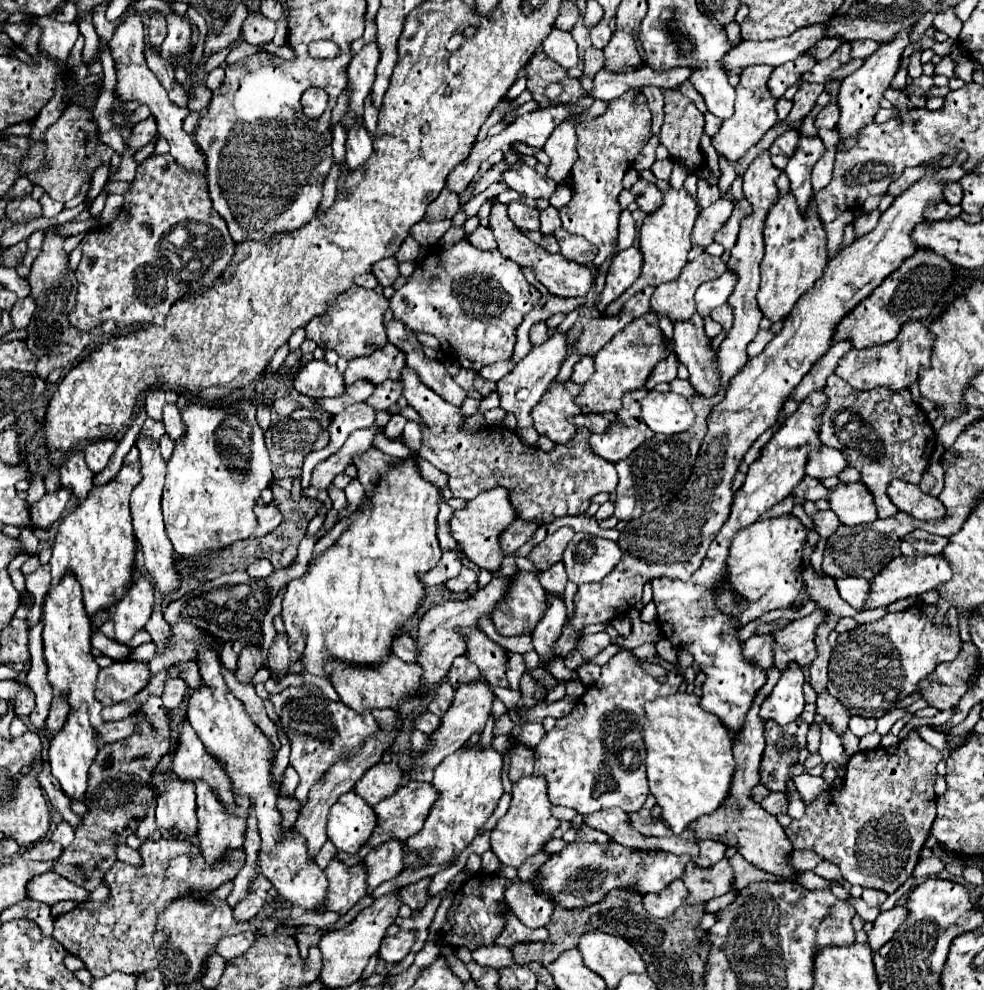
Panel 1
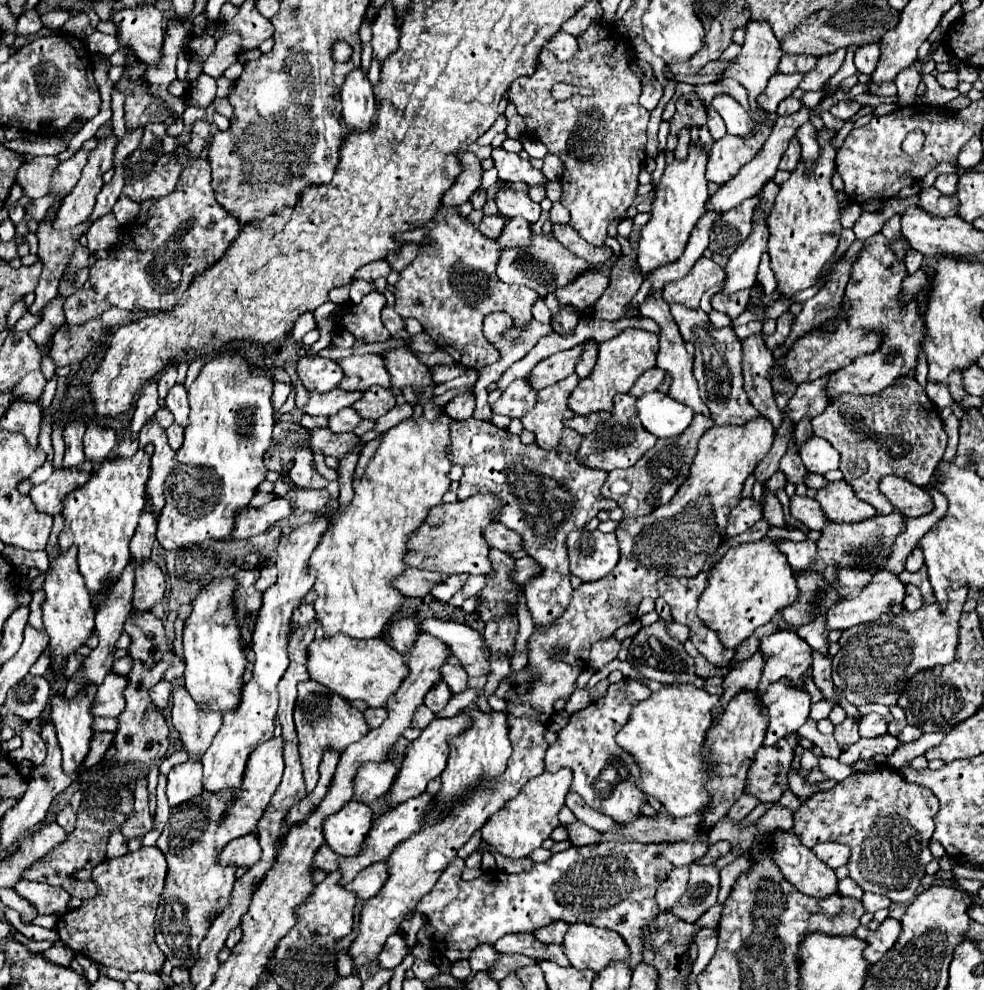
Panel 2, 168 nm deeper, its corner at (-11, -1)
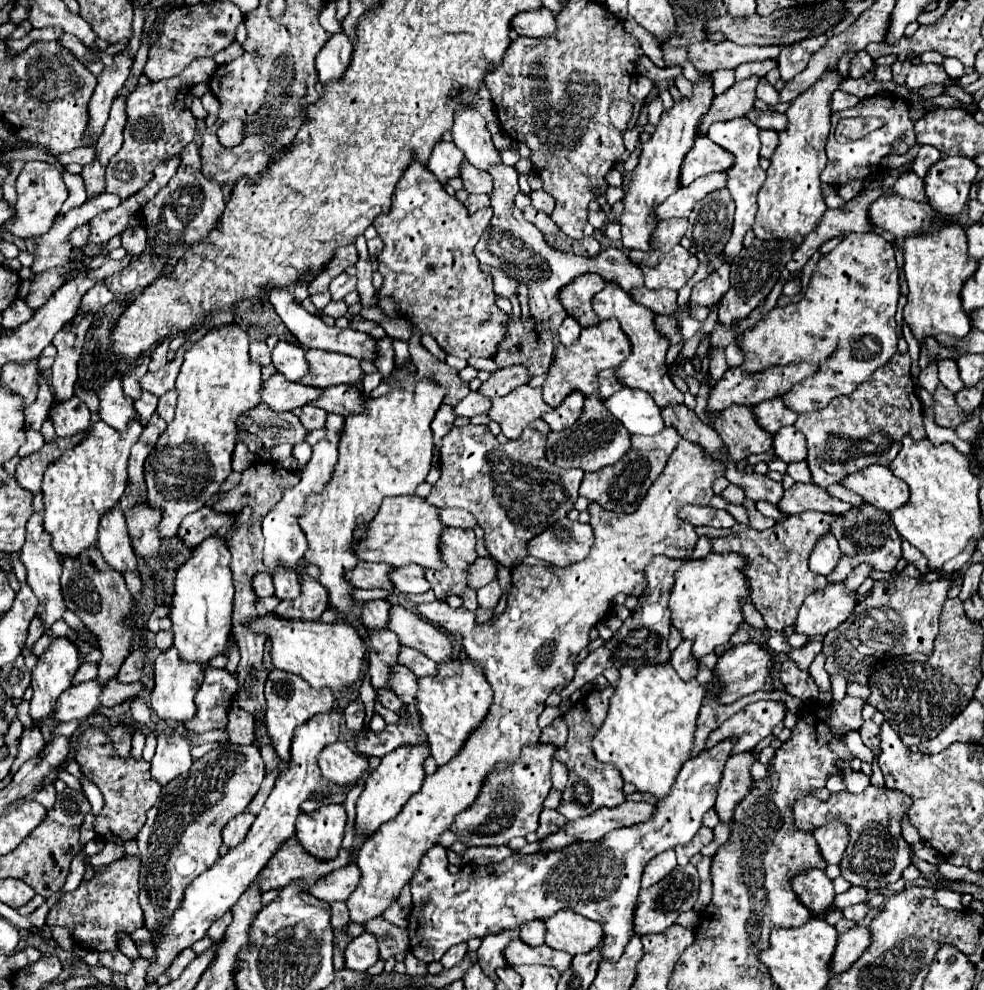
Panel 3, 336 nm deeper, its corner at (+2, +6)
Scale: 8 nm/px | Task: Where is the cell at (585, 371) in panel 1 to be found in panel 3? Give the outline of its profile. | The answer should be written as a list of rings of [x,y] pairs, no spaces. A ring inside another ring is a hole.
[[[566,316],[564,322],[562,322],[560,328],[558,328],[558,338],[560,338],[560,342],[562,342],[564,346],[570,346],[572,342],[578,340],[580,330],[582,330],[582,326],[580,326],[572,316]]]

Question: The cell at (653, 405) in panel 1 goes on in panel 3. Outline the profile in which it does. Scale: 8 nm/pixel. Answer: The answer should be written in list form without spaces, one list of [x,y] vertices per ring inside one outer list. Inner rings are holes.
[[[618,390],[604,400],[604,406],[614,418],[618,418],[630,434],[656,434],[664,428],[662,410],[644,390]]]

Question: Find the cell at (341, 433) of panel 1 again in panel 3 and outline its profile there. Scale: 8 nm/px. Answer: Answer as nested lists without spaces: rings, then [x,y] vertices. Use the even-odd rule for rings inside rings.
[[[302,406],[302,414],[300,414],[300,422],[306,430],[314,430],[314,428],[322,428],[326,422],[326,412],[318,410],[316,406]]]

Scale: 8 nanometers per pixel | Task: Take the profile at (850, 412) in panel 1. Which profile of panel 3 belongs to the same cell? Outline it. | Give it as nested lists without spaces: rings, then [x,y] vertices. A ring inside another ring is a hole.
[[[896,352],[888,364],[878,368],[870,380],[858,386],[850,396],[838,396],[824,410],[798,416],[794,426],[806,436],[806,462],[812,482],[820,488],[840,484],[842,478],[870,464],[888,466],[902,446],[900,438],[926,438],[922,402],[910,376],[910,356]]]

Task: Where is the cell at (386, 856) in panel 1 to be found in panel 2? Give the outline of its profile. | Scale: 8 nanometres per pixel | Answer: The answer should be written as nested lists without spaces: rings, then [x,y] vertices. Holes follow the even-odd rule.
[[[385,861],[375,863],[375,865],[369,865],[351,883],[347,883],[347,889],[355,891],[359,899],[367,901],[367,899],[375,897],[381,891],[381,887],[387,881],[387,875],[389,873],[387,873],[387,863]]]

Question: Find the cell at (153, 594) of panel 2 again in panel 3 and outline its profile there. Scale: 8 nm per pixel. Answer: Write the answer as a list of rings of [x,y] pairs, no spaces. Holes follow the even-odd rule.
[[[120,506],[110,508],[102,516],[98,528],[98,548],[106,558],[106,562],[110,562],[110,566],[114,566],[118,572],[136,570],[136,554],[130,546],[124,514]]]

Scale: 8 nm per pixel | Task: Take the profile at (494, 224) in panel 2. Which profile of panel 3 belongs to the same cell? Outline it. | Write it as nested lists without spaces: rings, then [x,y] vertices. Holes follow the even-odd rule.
[[[470,194],[468,200],[464,202],[464,206],[472,214],[472,212],[476,212],[480,208],[488,208],[490,206],[490,198],[486,194]]]

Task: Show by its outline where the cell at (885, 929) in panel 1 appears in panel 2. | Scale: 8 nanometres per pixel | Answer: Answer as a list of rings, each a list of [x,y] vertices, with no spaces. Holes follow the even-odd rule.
[[[885,919],[881,927],[867,937],[867,961],[877,963],[897,941],[901,933],[901,921],[899,919]]]

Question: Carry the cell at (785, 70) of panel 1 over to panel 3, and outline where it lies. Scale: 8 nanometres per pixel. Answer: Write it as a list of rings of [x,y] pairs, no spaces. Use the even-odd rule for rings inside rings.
[[[746,78],[742,82],[736,82],[724,94],[716,96],[708,112],[702,116],[696,136],[706,136],[708,128],[718,120],[732,120],[732,118],[742,116],[746,110],[750,110],[756,100],[758,82],[760,78]]]

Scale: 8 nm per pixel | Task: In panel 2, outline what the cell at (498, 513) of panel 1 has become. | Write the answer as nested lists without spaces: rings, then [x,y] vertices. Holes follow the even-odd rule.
[[[493,493],[473,495],[459,503],[445,503],[441,507],[431,509],[431,517],[427,517],[427,525],[411,537],[407,563],[419,569],[431,569],[441,573],[469,573],[469,575],[487,575],[491,573],[489,549],[491,545],[485,541],[485,527],[495,521],[495,513],[503,507],[501,499]]]

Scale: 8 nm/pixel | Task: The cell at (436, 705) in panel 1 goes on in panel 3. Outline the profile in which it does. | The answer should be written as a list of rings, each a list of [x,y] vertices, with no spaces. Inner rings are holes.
[[[394,666],[392,672],[390,672],[390,682],[388,682],[388,688],[408,706],[416,706],[416,690],[418,690],[418,684],[416,684],[416,676],[410,674],[410,670],[406,670],[404,666]]]

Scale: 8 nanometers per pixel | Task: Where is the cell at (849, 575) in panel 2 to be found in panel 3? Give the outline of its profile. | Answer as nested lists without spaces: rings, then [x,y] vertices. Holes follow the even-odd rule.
[[[824,534],[814,550],[810,552],[810,558],[808,558],[808,566],[814,574],[822,574],[822,576],[828,576],[834,566],[838,564],[838,560],[842,558],[842,552],[838,548],[838,542],[832,534]]]

